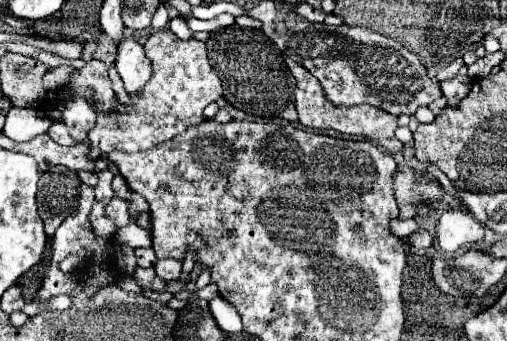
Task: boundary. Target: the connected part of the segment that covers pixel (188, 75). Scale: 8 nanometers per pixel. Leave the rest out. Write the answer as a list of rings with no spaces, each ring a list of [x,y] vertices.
[[[158,30],[156,34],[148,36],[146,44],[144,44],[146,56],[152,62],[152,78],[150,82],[146,82],[146,86],[142,88],[142,94],[130,94],[130,104],[132,106],[124,106],[122,102],[118,102],[114,106],[114,110],[110,110],[110,114],[100,114],[98,116],[98,124],[94,130],[90,130],[88,140],[90,140],[90,158],[100,158],[100,154],[108,154],[112,150],[122,150],[122,152],[138,152],[138,150],[148,150],[154,148],[166,140],[170,140],[172,136],[184,132],[188,126],[200,124],[204,120],[204,108],[210,102],[216,102],[222,96],[222,82],[218,78],[218,74],[212,70],[208,56],[206,56],[206,44],[200,40],[180,40],[174,32],[170,30]]]

